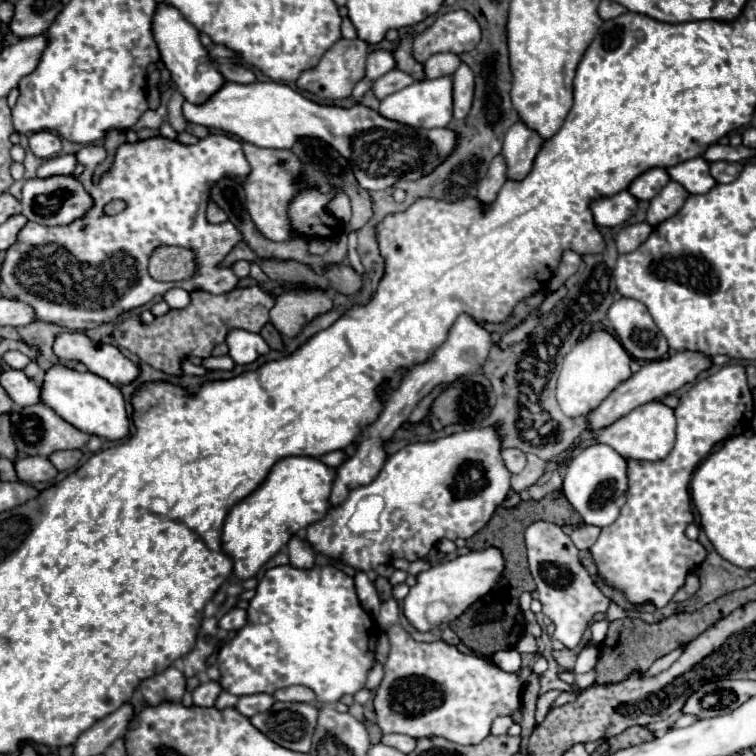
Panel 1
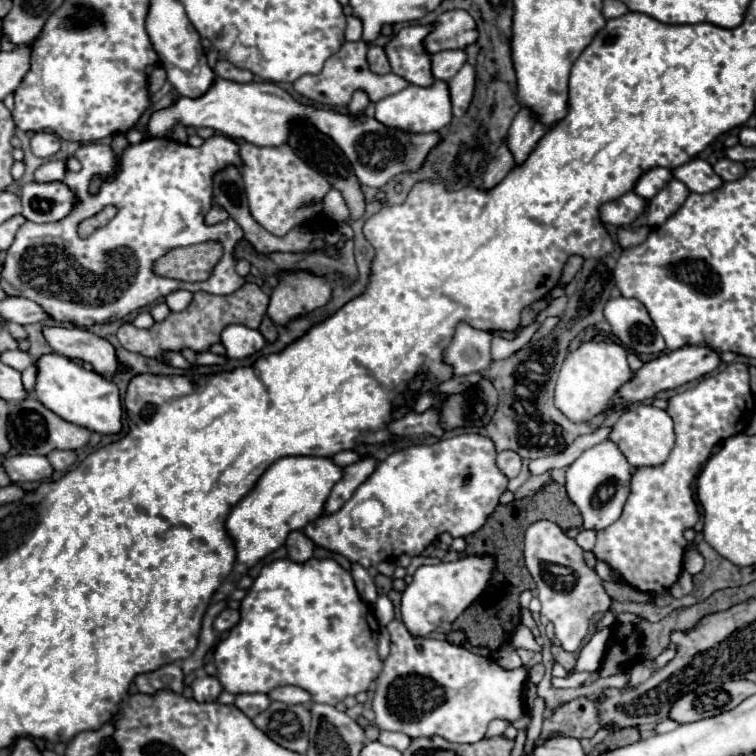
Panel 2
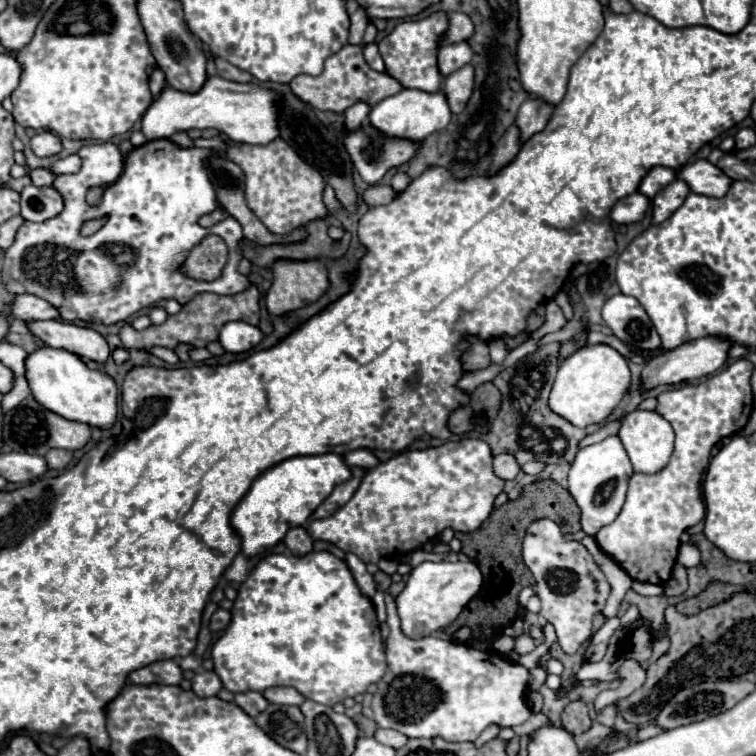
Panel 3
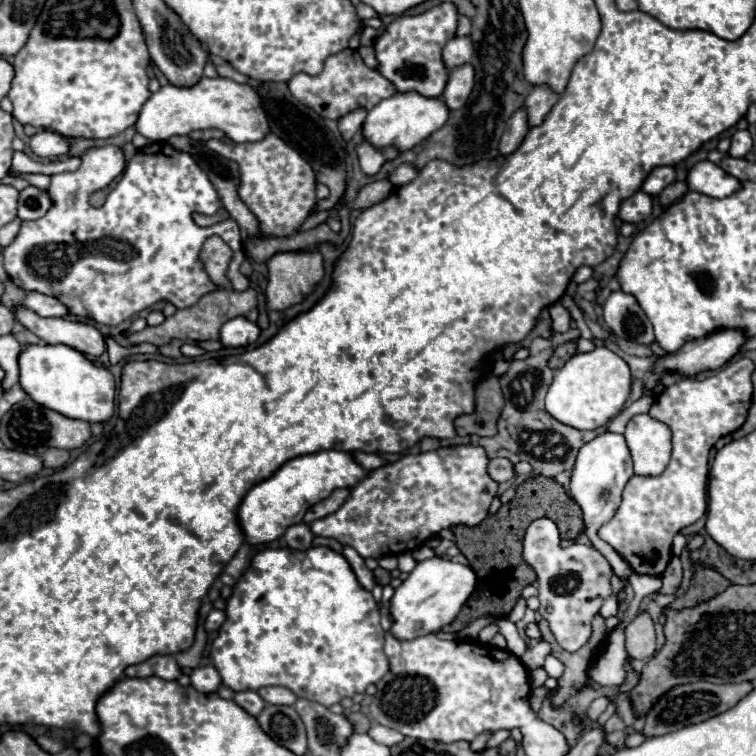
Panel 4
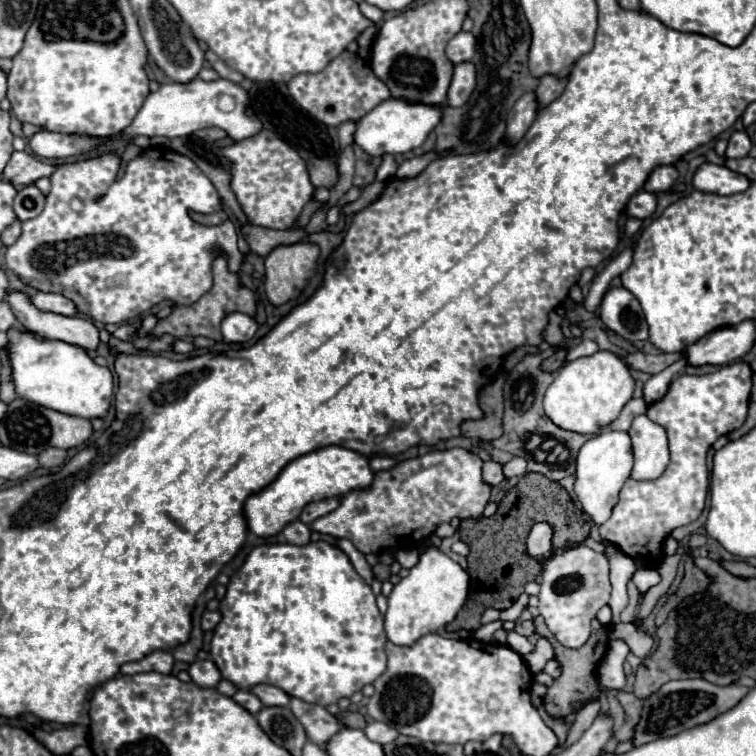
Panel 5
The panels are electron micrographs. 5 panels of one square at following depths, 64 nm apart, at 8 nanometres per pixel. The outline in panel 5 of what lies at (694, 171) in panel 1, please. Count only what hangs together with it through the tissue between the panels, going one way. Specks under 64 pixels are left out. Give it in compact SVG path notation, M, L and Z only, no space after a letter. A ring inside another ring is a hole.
M706 162L696 170L692 178L692 186L700 192L730 196L730 194L744 192L750 186L750 180L746 180L746 176L738 176L736 172L730 172L724 166Z

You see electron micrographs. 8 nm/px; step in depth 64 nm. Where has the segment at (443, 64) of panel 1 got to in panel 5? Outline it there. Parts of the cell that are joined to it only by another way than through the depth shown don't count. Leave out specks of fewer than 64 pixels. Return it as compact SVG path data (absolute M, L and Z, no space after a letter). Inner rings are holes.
M458 32L446 46L446 56L452 64L468 62L472 58L472 46L474 46L474 36L472 32Z

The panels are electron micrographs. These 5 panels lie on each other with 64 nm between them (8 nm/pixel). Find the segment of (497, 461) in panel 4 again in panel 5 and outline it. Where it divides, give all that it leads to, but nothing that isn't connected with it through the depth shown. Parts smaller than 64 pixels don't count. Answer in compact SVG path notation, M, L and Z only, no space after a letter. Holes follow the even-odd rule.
M488 460L488 462L484 464L482 476L484 476L484 480L486 480L488 484L492 484L492 486L498 486L500 482L506 480L504 470L502 470L502 464L500 464L500 462L494 462L494 460Z

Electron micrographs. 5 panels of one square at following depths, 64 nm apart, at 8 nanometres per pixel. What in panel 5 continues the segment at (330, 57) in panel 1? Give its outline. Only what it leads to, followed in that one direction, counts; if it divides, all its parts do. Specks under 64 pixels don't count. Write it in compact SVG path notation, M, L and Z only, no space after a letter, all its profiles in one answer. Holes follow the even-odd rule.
M348 50L336 56L318 74L296 74L288 82L288 90L306 112L310 112L316 120L328 126L338 126L346 120L360 120L374 106L390 98L388 86L372 72L368 64L364 64L364 60L358 54L352 54Z

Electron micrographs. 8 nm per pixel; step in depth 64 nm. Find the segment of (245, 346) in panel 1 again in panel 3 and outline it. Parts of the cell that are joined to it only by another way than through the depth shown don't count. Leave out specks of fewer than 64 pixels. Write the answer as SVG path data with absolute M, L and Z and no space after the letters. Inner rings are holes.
M230 322L220 330L220 344L226 352L242 354L256 348L262 342L262 332L246 322Z

